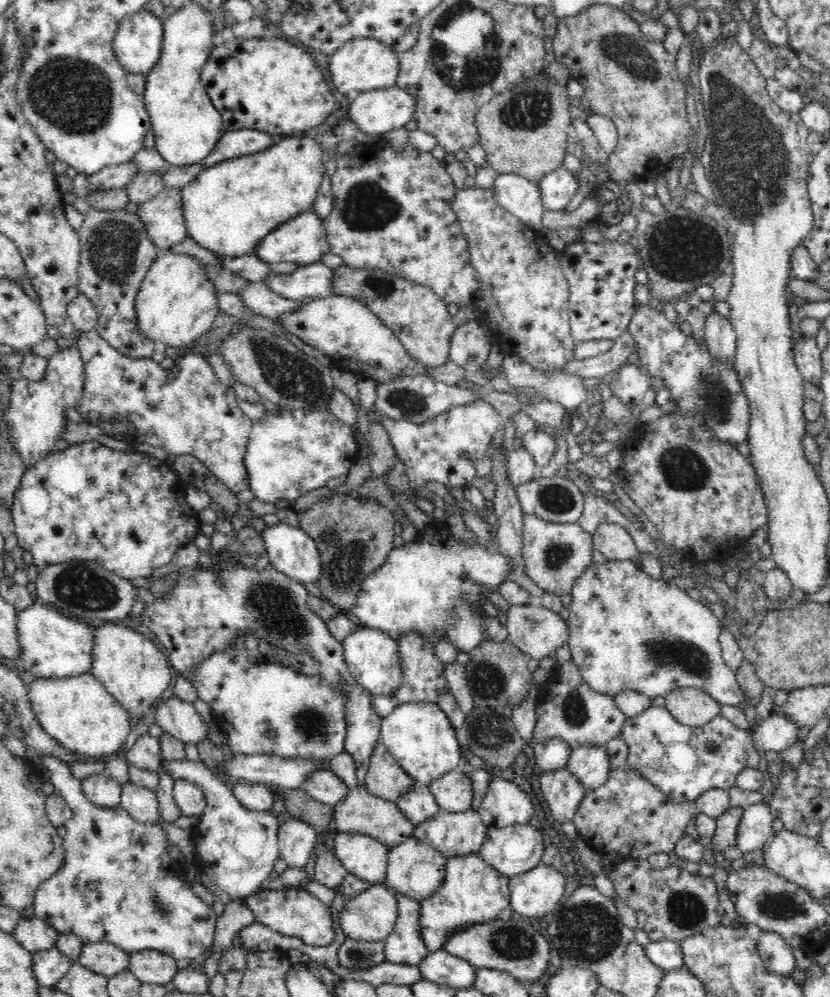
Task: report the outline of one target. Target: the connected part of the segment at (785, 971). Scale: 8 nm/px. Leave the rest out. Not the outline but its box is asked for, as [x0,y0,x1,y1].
[756,931,796,977]

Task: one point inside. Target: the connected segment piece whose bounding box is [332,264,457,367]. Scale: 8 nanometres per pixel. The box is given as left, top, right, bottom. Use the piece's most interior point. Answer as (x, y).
(419, 319)

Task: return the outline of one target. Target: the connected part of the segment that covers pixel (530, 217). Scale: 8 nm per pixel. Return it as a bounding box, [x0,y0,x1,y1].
[491,173,545,232]

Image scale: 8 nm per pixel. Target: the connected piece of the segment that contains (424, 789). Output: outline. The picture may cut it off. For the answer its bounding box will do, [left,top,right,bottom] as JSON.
[395,783,442,826]

